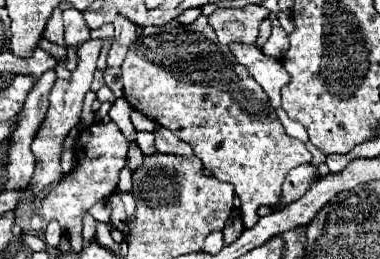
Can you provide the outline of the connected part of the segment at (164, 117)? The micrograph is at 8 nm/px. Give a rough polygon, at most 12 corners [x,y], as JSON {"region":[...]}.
{"region":[[207,16],[145,28],[123,90],[235,186],[247,230],[311,162]]}

